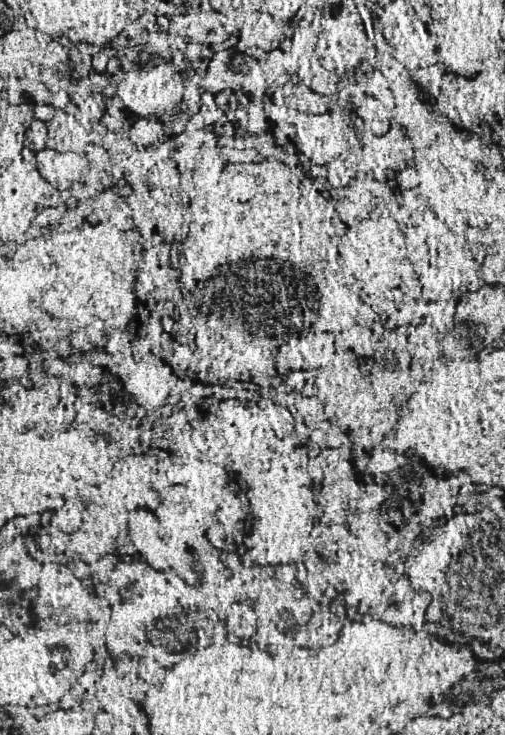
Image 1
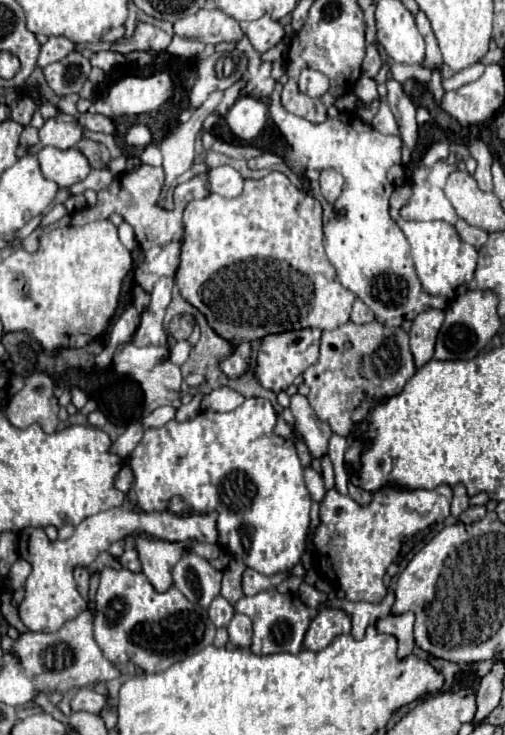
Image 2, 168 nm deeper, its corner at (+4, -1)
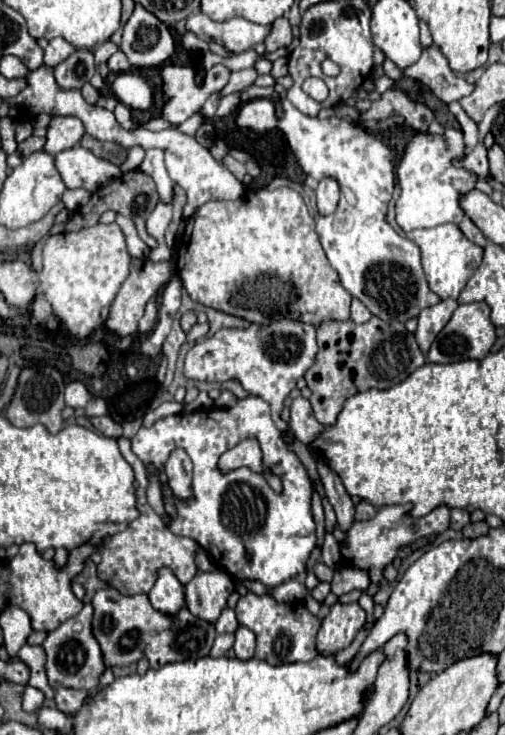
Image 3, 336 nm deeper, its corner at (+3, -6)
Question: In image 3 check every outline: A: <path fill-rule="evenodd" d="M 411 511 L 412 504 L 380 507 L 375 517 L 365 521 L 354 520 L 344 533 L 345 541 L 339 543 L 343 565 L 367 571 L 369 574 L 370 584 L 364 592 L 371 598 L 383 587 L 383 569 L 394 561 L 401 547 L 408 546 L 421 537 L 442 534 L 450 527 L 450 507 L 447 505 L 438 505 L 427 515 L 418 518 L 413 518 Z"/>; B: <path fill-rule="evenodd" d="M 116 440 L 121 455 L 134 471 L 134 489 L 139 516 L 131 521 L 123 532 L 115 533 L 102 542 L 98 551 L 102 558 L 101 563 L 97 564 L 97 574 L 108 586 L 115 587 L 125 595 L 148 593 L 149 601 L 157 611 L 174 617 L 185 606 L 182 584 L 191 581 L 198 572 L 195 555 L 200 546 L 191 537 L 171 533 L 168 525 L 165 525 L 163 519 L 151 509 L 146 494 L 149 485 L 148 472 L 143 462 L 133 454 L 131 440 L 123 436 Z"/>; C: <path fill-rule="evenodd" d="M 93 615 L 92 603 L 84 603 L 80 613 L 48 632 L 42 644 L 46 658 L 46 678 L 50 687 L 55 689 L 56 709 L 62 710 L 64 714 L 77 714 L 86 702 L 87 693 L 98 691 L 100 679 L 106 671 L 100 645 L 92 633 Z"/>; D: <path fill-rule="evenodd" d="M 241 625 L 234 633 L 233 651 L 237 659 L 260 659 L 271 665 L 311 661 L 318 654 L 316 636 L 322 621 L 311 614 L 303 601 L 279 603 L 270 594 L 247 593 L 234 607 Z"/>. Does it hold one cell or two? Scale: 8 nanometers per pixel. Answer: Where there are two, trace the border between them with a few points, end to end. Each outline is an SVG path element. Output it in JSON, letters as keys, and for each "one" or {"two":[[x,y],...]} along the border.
{"A":"one","B":{"two":[[182,583],[167,567],[162,567],[156,572],[154,582],[148,592]]},"C":{"two":[[55,689],[61,685],[67,688],[82,689],[86,693]]},"D":{"two":[[241,625],[246,626],[254,634],[254,657]]}}

